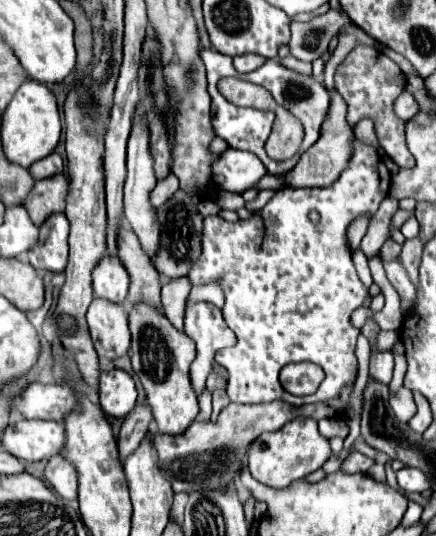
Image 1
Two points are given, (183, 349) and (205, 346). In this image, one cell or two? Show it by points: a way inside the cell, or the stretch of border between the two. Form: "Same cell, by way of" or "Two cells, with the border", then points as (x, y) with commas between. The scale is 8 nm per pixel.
Two cells, with the border (184, 331), (194, 341), (196, 347), (195, 360), (192, 362), (192, 365), (190, 366), (189, 377), (194, 392), (197, 394), (197, 397)

